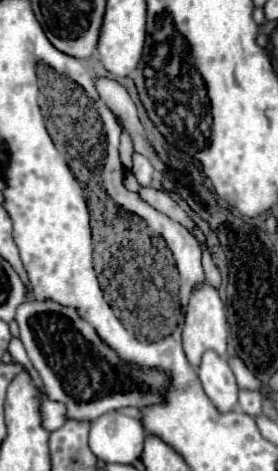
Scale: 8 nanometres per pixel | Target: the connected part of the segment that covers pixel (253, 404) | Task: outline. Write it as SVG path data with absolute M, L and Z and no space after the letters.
M240 390L238 406L242 412L246 412L250 416L258 416L262 412L262 396L256 390Z

